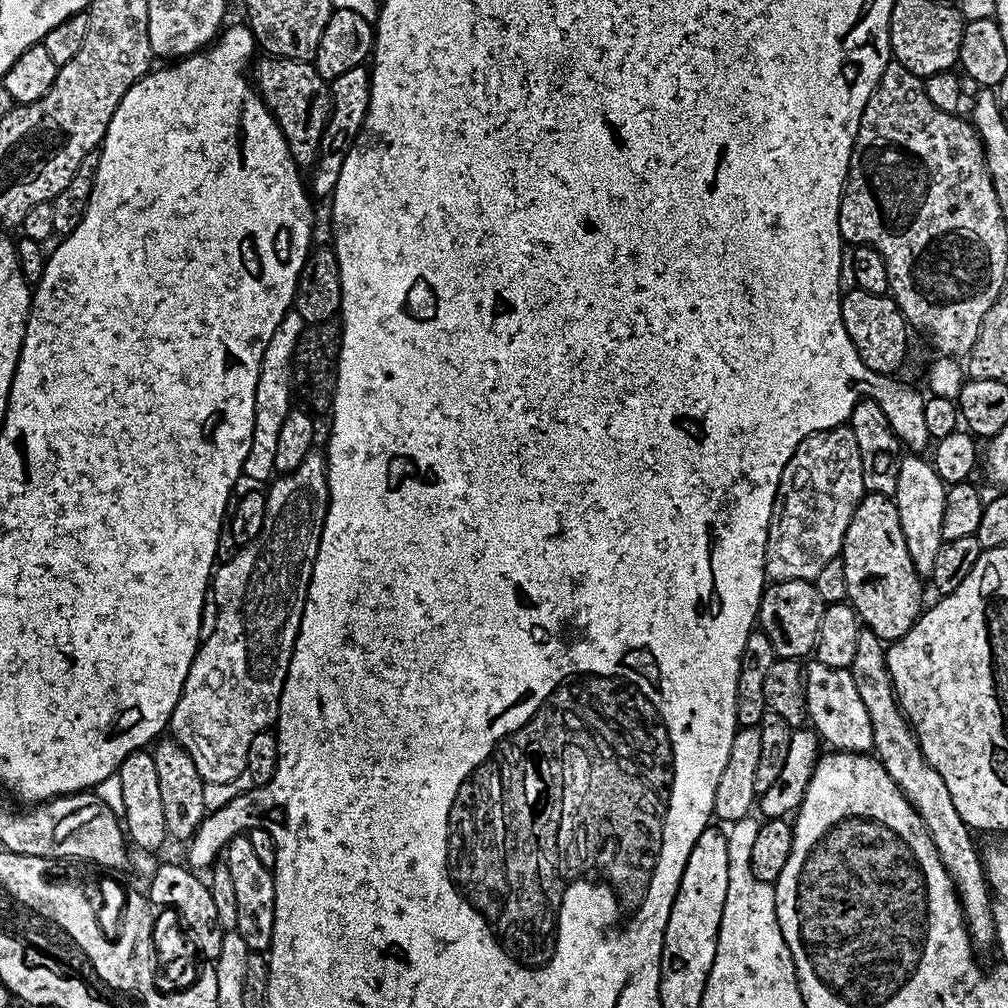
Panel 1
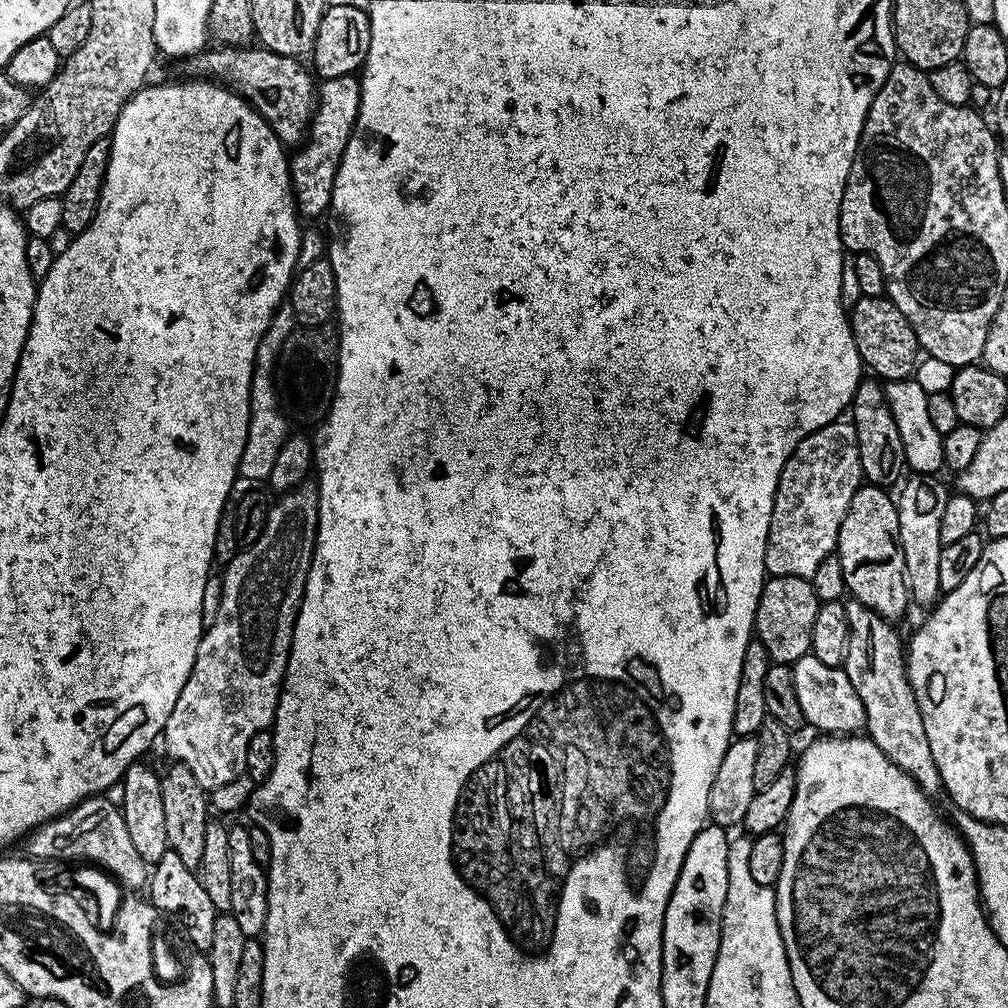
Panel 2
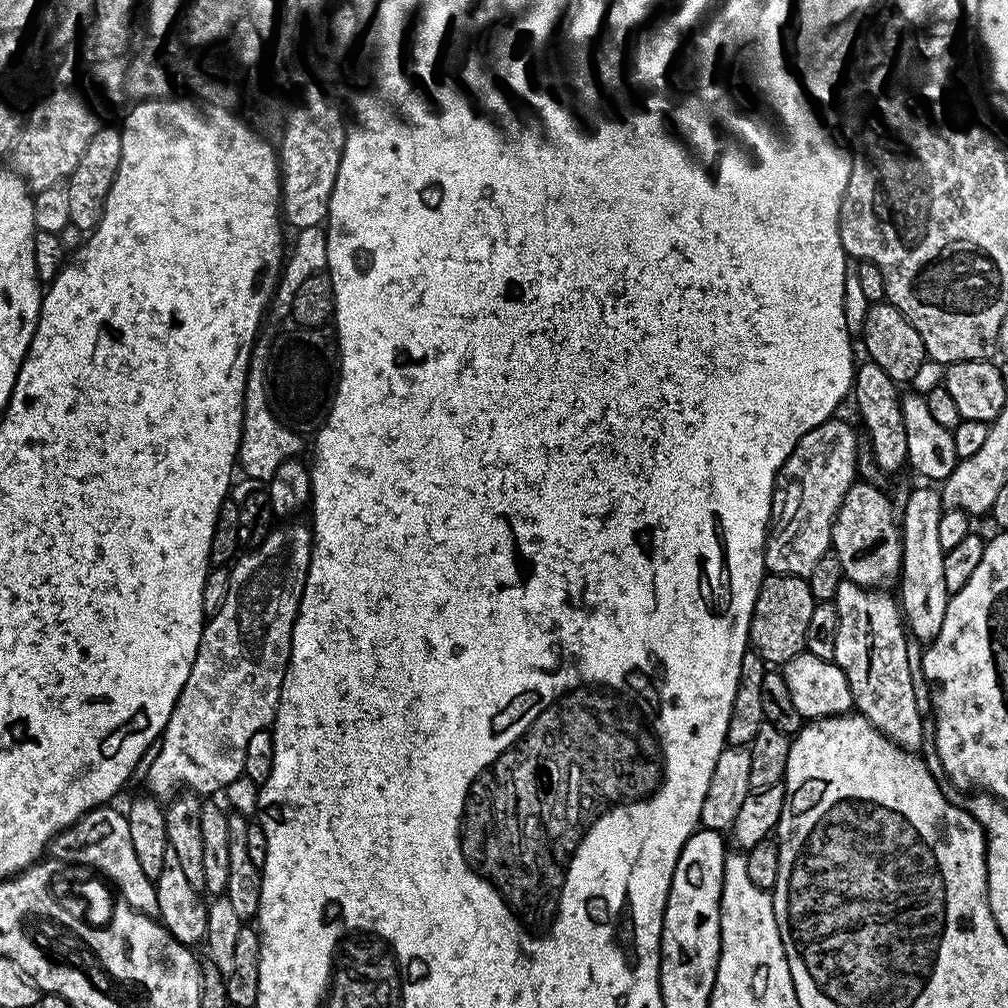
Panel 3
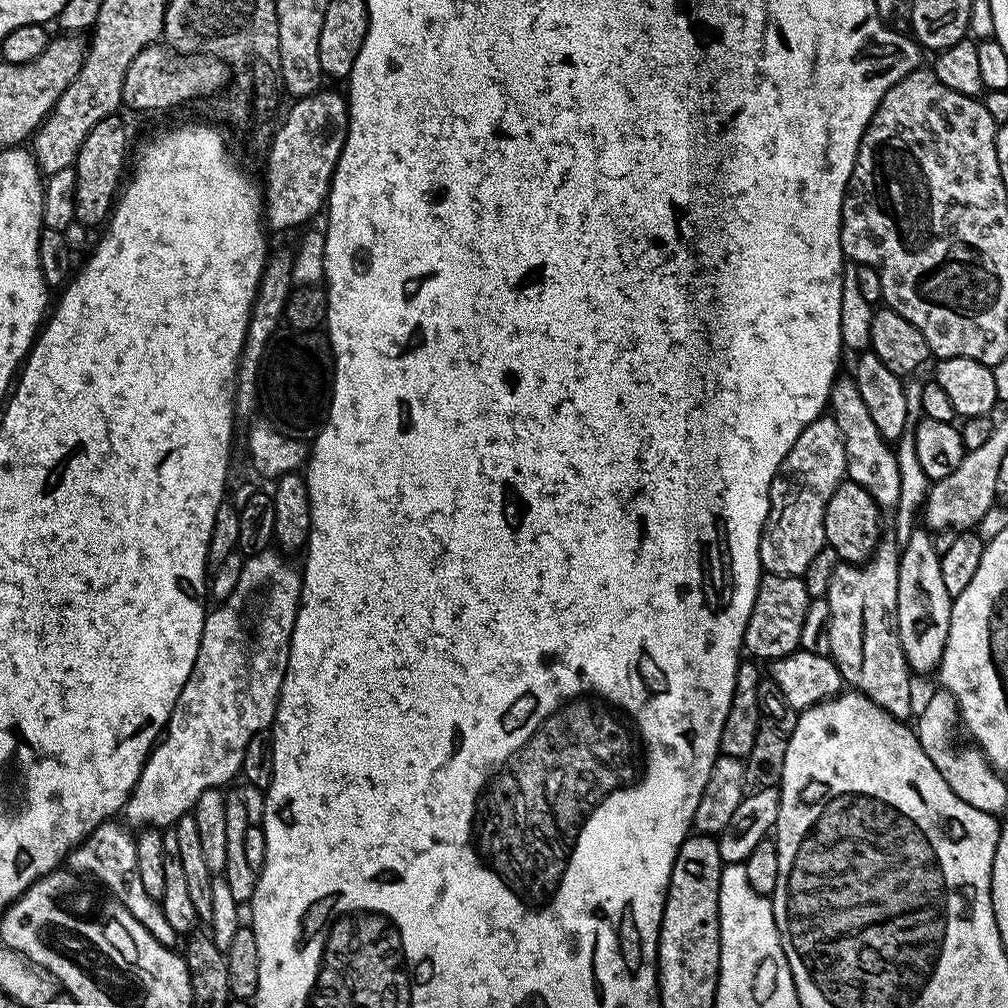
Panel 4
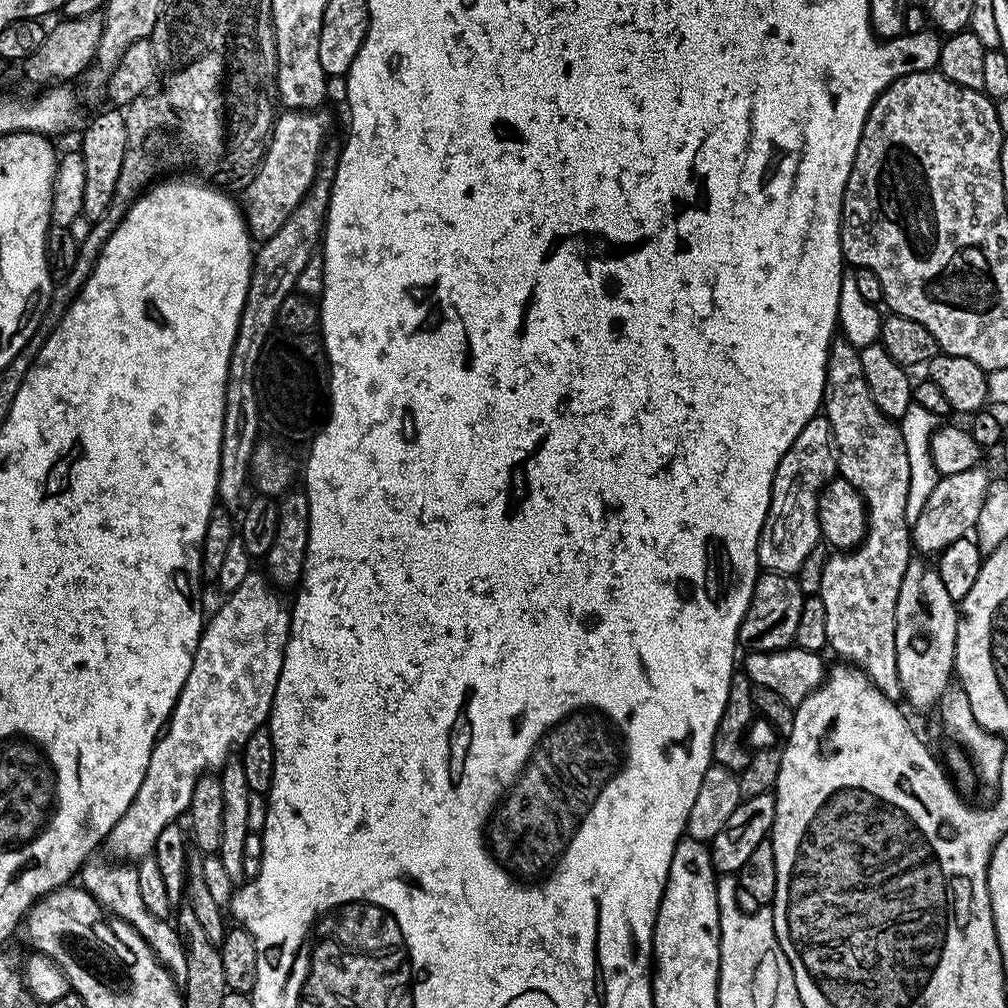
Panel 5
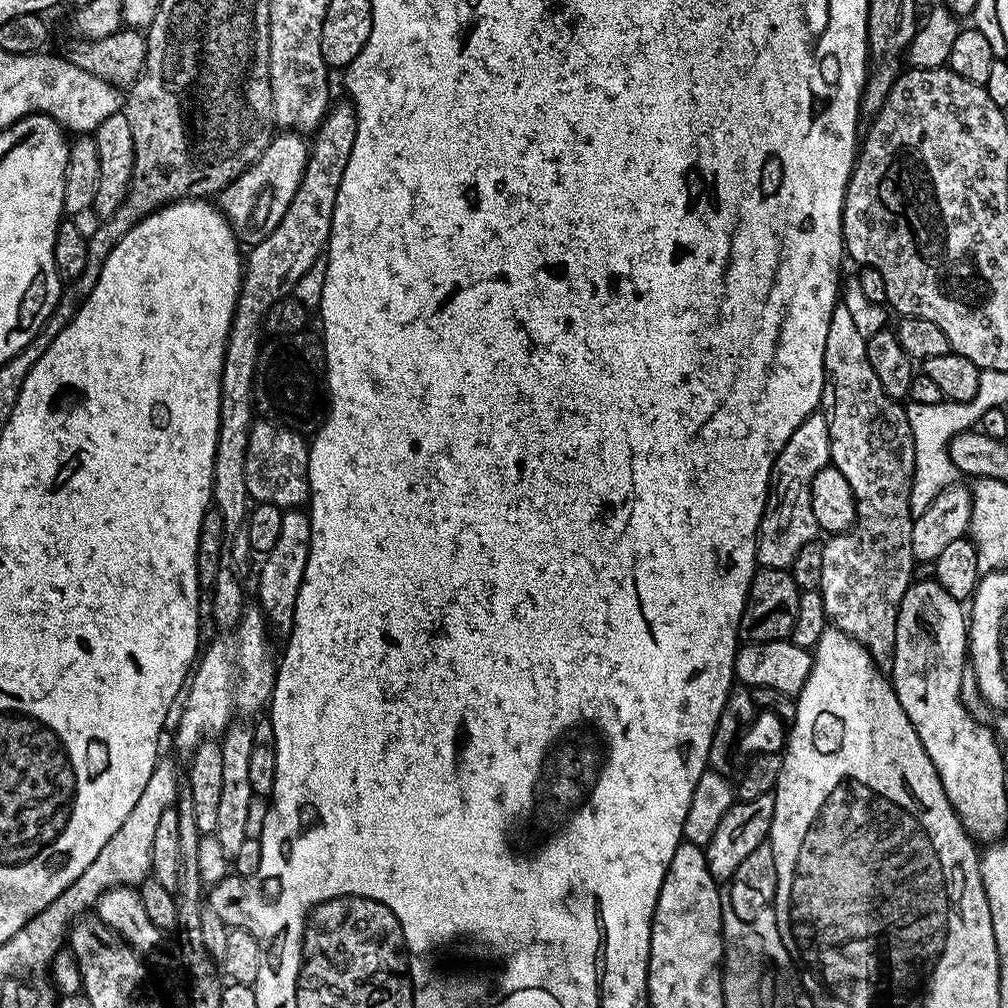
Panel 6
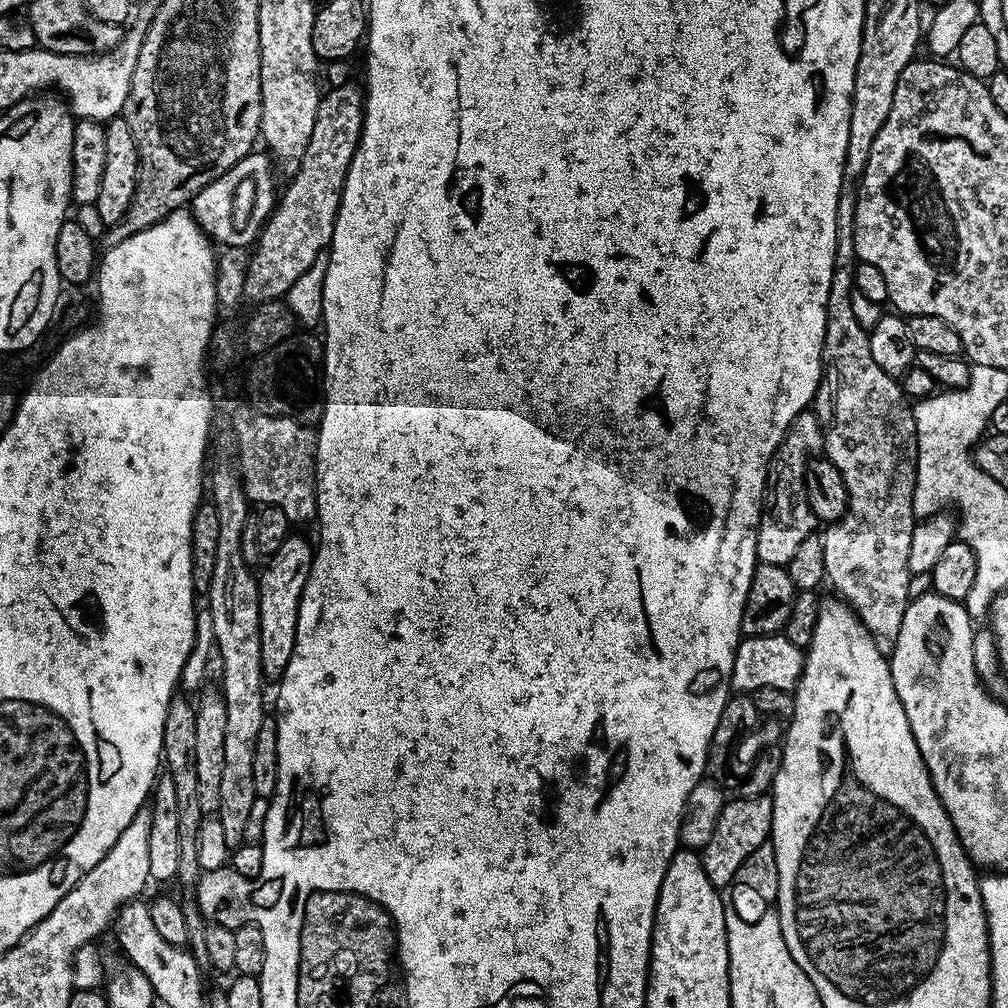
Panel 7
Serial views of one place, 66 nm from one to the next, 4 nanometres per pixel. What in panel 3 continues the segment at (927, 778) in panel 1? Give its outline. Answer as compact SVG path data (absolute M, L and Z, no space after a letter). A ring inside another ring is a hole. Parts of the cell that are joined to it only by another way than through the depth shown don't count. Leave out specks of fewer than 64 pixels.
M843 579L837 586L836 597L834 603L838 610L838 638L834 640L834 663L842 670L842 674L846 674L846 682L850 686L850 694L852 695L852 702L855 711L859 715L864 716L874 725L880 733L886 738L890 738L900 748L907 748L909 750L920 750L924 744L924 720L920 717L920 704L916 701L916 684L912 681L912 668L914 672L914 664L908 661L908 640L910 641L909 633L906 631L906 621L902 615L902 609L898 603L895 595L889 594L884 590L877 590L874 588L863 588L854 582Z

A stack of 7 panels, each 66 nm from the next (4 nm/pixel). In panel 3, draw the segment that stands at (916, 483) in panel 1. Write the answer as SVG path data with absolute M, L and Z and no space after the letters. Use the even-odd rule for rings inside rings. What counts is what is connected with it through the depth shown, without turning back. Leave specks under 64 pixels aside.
M935 487L916 488L904 500L904 512L899 517L900 543L902 544L902 558L900 559L900 579L898 581L898 603L906 621L906 628L913 637L923 642L931 642L942 628L942 618L946 618L946 606L950 593L946 590L946 577L942 575L944 565L944 550L938 540L938 524L942 513L940 494Z

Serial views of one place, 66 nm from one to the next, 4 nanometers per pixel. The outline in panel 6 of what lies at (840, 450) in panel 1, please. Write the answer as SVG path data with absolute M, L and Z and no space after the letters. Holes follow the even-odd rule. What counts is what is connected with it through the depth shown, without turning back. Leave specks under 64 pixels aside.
M823 411L808 415L790 434L786 446L776 456L772 467L772 479L768 485L768 501L764 503L764 516L756 537L756 563L760 568L791 569L802 546L815 541L818 529L814 522L814 510L810 506L814 474L829 467L830 434Z

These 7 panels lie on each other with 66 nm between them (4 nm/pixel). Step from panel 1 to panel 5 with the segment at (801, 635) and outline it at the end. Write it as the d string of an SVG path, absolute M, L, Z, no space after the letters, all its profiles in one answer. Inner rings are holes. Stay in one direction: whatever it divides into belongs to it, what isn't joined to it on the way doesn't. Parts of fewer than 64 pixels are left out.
M761 571L756 577L748 609L740 623L739 647L748 652L777 652L793 647L798 634L798 617L802 615L804 597L795 575L784 576L781 572Z

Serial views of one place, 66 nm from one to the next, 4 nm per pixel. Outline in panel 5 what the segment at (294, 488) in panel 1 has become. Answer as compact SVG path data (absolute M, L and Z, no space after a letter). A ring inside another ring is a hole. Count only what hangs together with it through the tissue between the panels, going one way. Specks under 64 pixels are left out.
M252 570L242 584L226 596L225 604L213 616L211 613L210 619L205 623L192 659L190 674L186 674L186 682L172 707L172 715L168 717L162 735L152 747L150 766L146 766L146 778L142 778L142 786L138 786L134 802L130 802L126 814L118 818L114 830L110 830L108 835L106 848L116 855L113 857L139 862L149 855L156 847L158 834L162 834L168 824L179 821L187 813L190 794L194 794L199 776L205 775L209 770L223 768L234 750L243 746L246 738L254 734L254 730L265 727L268 717L272 715L274 690L278 686L278 674L282 670L284 647L288 645L288 629L292 627L289 605L286 600L284 604L280 597L283 595L273 588L272 581L263 571Z

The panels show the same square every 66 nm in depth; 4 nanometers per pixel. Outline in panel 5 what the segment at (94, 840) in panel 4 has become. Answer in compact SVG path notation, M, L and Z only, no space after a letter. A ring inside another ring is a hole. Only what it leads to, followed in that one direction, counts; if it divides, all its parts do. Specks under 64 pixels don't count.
M112 862L116 864L92 863L85 863L84 867L80 869L78 873L79 883L92 893L92 897L101 909L107 910L115 919L125 920L130 927L138 930L138 934L142 934L144 941L152 947L153 952L159 955L164 967L173 976L183 978L186 974L186 958L184 957L184 947L180 941L180 936L176 932L176 925L150 914L149 907L145 905L141 897L137 869L128 862Z

